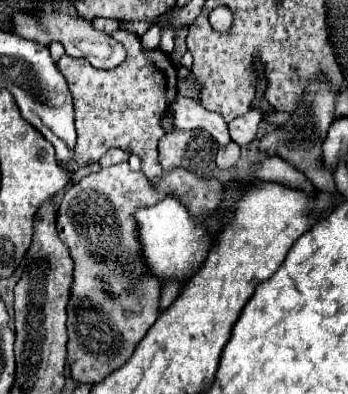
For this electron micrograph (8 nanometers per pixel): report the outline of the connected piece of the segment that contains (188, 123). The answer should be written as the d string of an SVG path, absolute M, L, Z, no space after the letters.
M176 97L170 109L172 109L172 123L176 129L180 131L204 129L218 141L218 145L230 143L226 121L218 113L210 113L208 109L204 109L198 101Z

